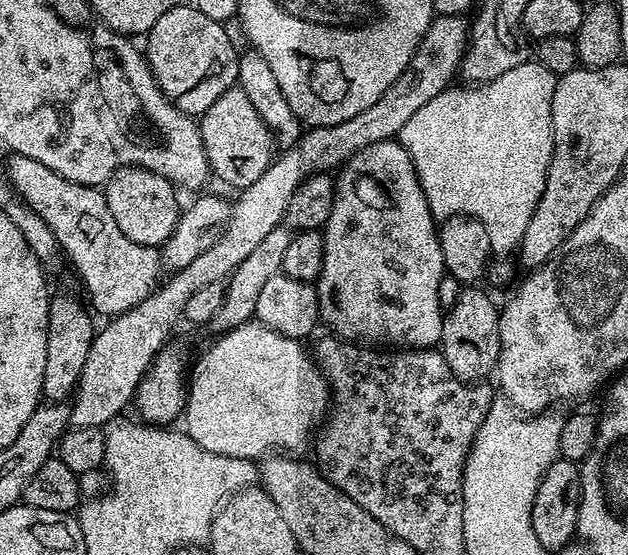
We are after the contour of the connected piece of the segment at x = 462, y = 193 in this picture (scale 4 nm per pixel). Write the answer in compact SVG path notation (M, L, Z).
M529 60L489 82L468 84L463 87L465 90L443 90L430 104L422 104L398 135L412 157L432 217L445 220L468 215L484 222L493 255L508 256L519 247L526 224L530 224L530 216L534 216L534 208L544 191L552 159L552 101L556 79L557 75L551 74L541 62Z

